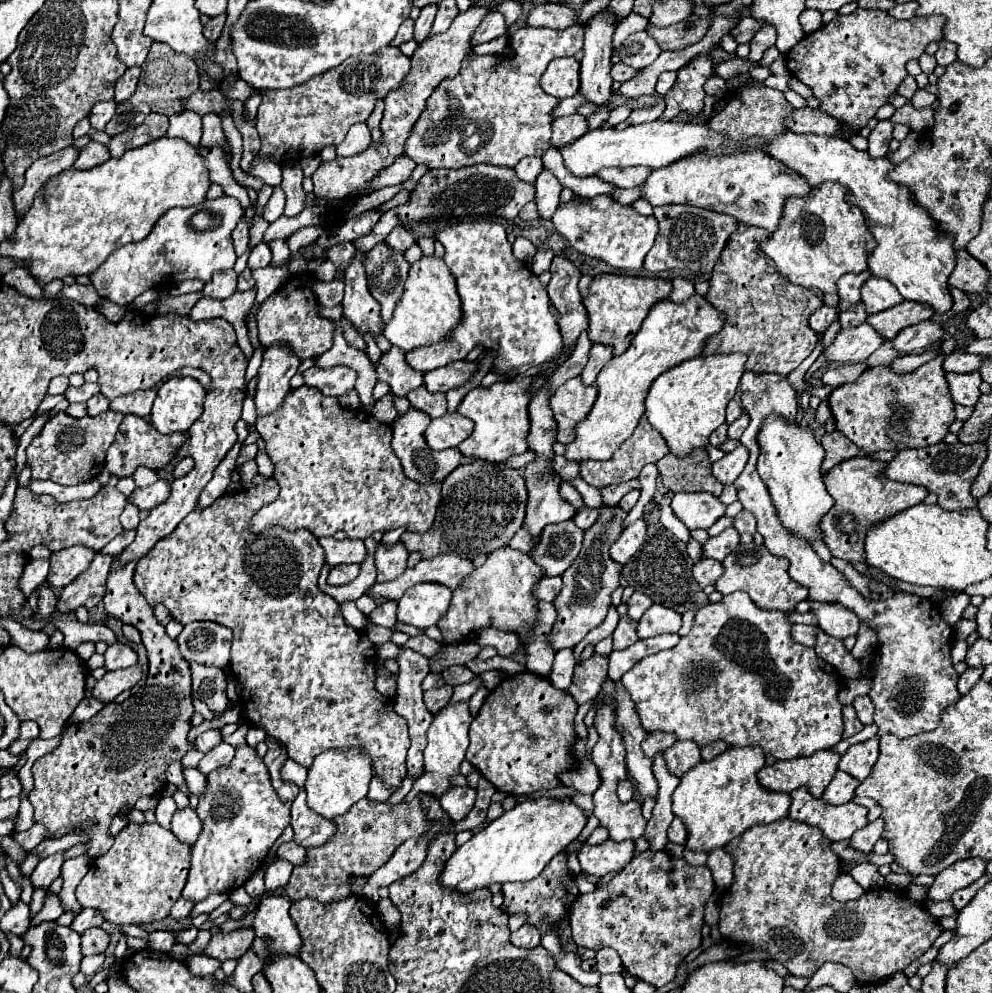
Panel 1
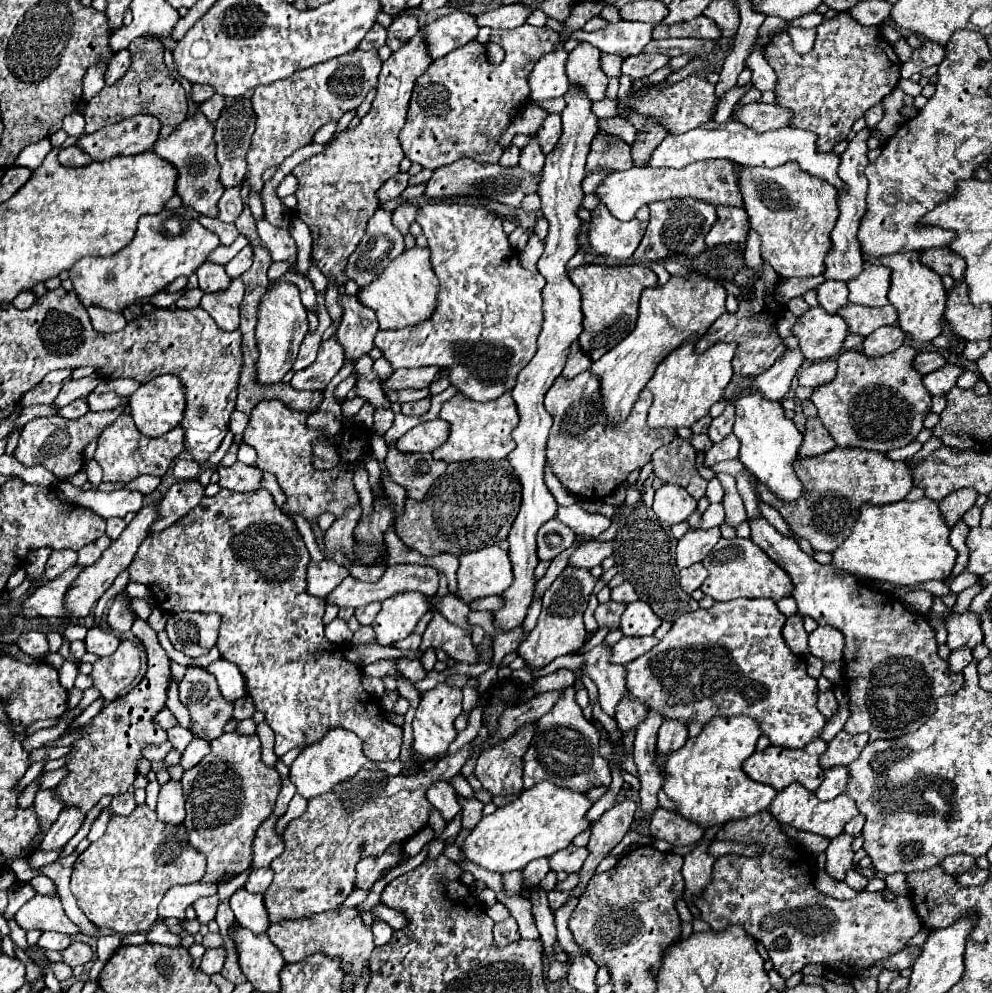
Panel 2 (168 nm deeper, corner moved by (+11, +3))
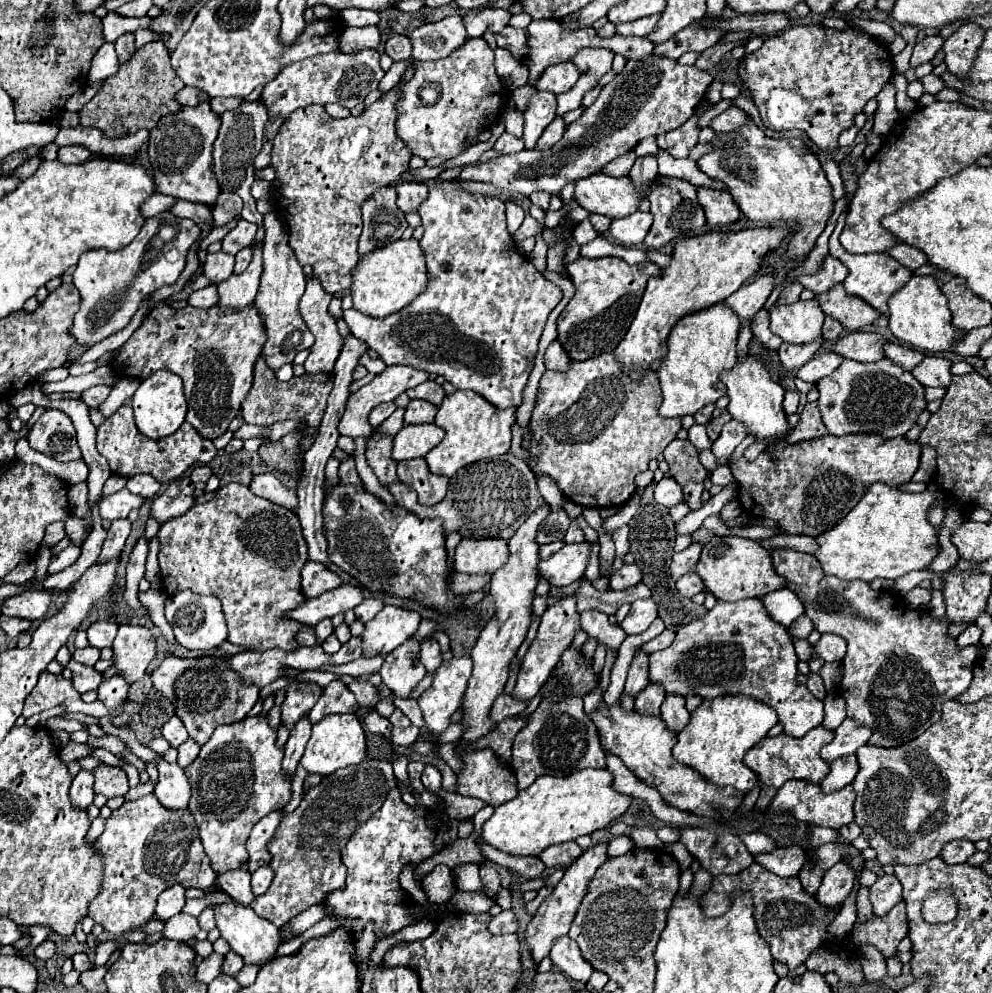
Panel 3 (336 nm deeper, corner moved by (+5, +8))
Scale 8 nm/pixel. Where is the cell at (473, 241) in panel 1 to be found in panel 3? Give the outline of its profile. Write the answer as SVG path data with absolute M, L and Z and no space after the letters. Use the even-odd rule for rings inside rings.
M431 188L417 212L425 228L421 246L427 254L427 270L431 274L427 290L411 306L387 318L367 318L353 308L345 310L343 318L349 330L377 350L379 358L389 366L407 364L441 374L455 388L479 392L497 408L519 406L521 392L533 370L539 338L549 314L561 302L561 290L537 272L527 256L519 254L517 244L507 232L505 204L499 198L471 194L461 188Z

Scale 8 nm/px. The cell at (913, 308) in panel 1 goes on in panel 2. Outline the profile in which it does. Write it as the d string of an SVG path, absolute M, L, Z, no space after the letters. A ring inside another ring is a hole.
M847 303L841 311L837 311L837 315L845 319L851 333L861 335L861 337L867 337L869 333L873 333L875 329L879 329L883 325L897 323L897 311L891 305L873 309L873 307L865 307L865 305Z

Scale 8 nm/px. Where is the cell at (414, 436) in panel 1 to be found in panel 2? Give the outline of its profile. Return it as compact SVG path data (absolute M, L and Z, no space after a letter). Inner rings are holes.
M395 445L389 447L385 467L389 471L389 477L407 491L407 497L417 501L425 499L433 481L447 469L443 461L433 461L431 453L403 455Z

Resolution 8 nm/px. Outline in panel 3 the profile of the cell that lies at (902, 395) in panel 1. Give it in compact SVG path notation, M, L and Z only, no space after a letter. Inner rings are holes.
M883 358L873 364L843 360L841 366L827 378L817 382L819 412L833 436L843 434L879 434L883 438L905 436L925 410L925 388L907 370Z

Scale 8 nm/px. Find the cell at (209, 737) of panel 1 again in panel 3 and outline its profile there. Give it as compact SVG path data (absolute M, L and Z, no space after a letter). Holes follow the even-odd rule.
M179 716L169 718L169 720L163 724L161 730L163 730L163 738L169 740L169 744L171 744L173 748L177 748L179 744L183 744L183 742L189 738L189 734L187 734L187 730L185 730L185 726L183 726L183 722L181 722Z

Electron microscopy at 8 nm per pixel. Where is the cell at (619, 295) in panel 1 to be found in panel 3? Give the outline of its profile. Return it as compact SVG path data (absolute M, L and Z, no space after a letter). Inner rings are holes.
M615 256L599 260L577 258L567 266L567 274L571 276L577 292L559 316L557 340L563 342L563 348L567 354L571 354L573 360L589 360L603 352L613 352L615 346L623 340L641 304L647 280L651 276L659 276L661 268L653 262L631 266Z

